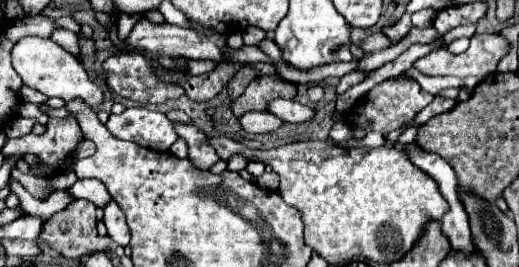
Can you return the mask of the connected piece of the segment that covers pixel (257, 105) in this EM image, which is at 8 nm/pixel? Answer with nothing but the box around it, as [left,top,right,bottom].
[230,76,298,118]

